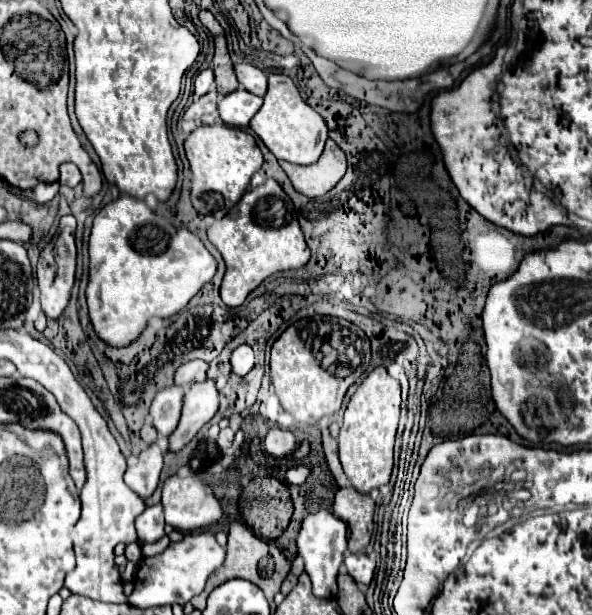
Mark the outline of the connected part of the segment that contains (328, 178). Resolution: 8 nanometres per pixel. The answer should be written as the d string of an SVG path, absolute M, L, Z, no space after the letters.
M328 138L326 148L318 162L314 162L310 166L296 166L290 162L280 162L280 166L286 172L286 176L290 178L292 186L300 194L318 198L318 196L324 196L326 192L330 192L344 176L346 156L338 148L338 144Z

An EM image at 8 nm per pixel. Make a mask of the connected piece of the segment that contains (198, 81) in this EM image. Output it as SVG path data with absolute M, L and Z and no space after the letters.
M206 68L194 78L194 92L196 94L206 94L212 84L214 84L214 72L210 68Z

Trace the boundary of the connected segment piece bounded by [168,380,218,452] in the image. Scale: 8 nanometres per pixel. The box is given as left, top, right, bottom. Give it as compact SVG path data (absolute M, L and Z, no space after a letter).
M212 380L196 382L190 386L190 390L184 396L182 406L182 418L176 426L176 430L168 436L168 448L170 452L182 450L196 432L212 420L212 416L218 410L218 390Z

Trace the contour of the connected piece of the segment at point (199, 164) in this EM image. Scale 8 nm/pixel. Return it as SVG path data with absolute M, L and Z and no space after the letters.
M200 126L186 138L184 150L192 172L192 204L200 214L212 214L218 220L242 198L252 174L258 172L264 162L254 136L232 126Z

